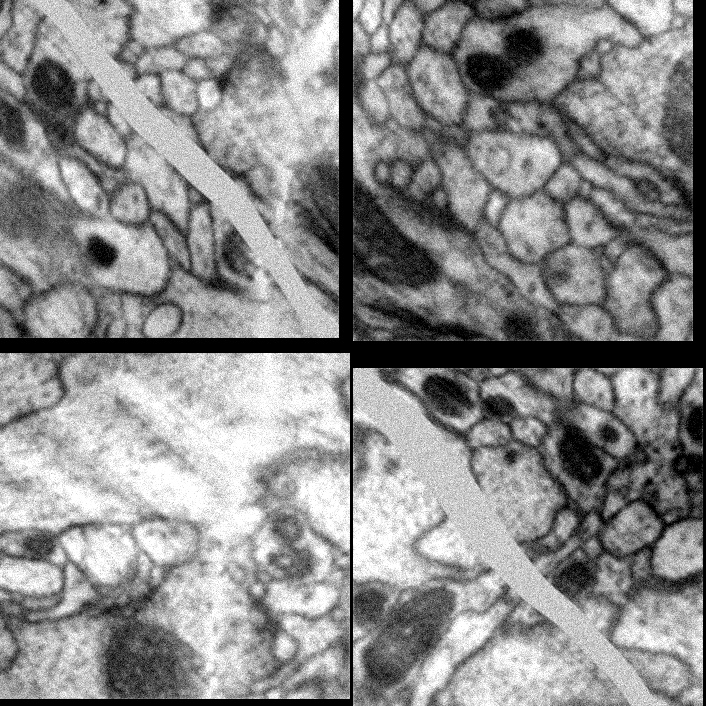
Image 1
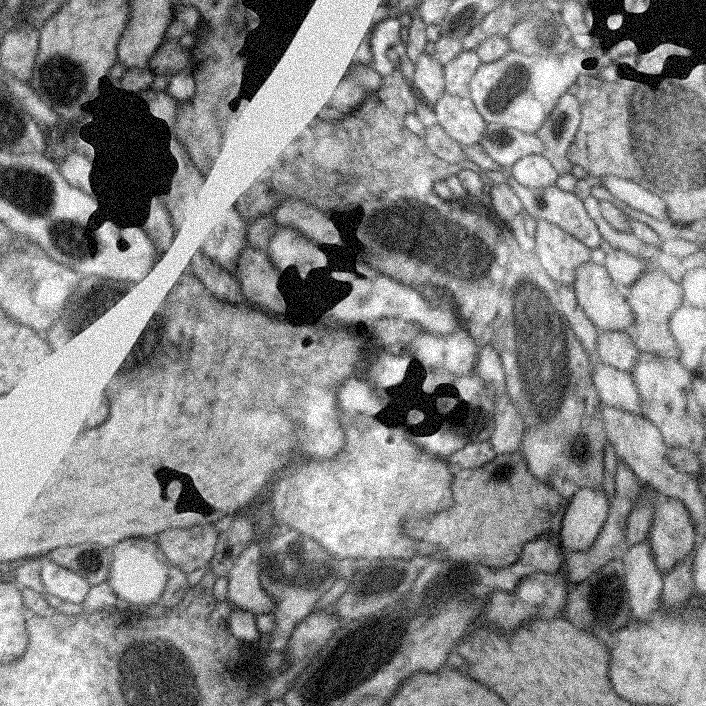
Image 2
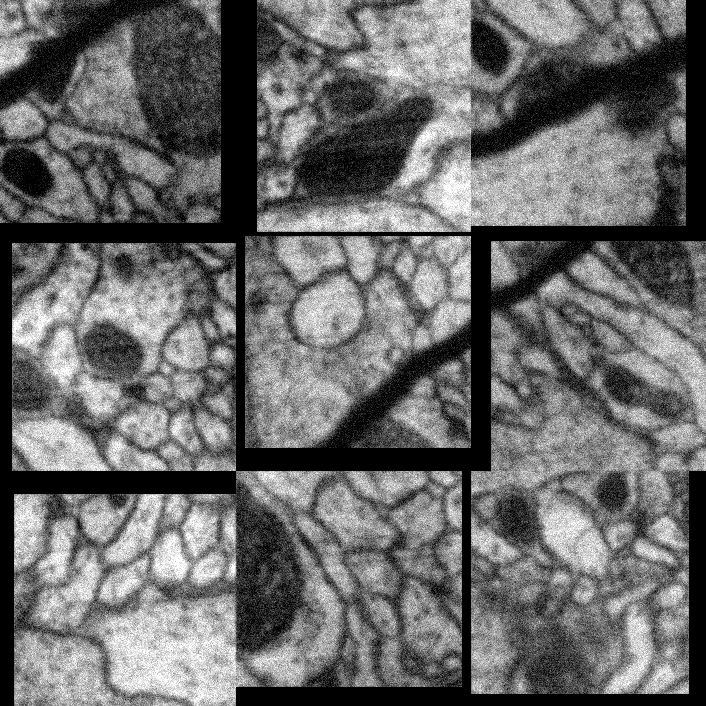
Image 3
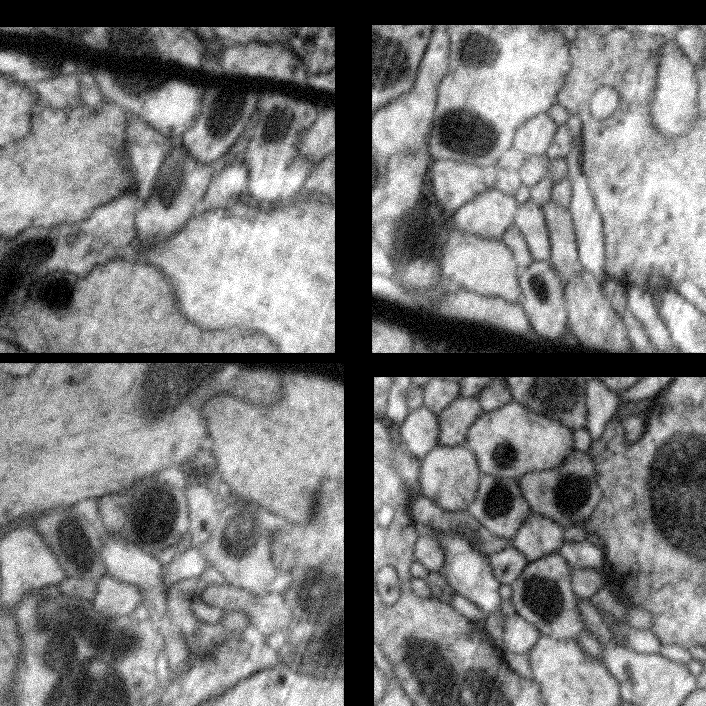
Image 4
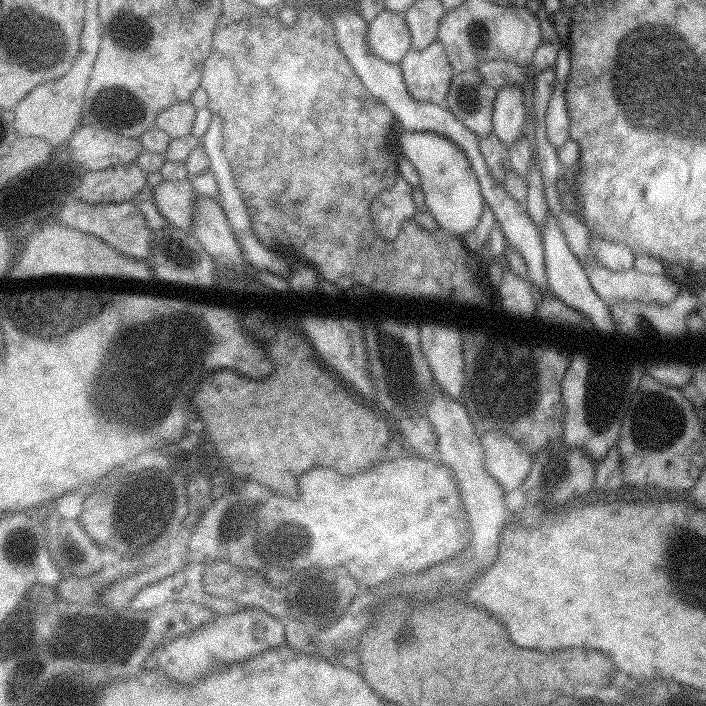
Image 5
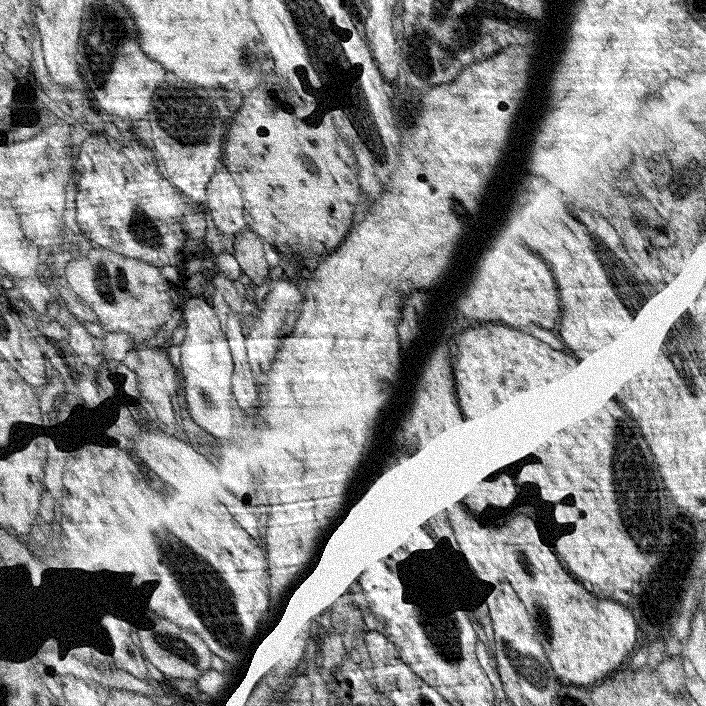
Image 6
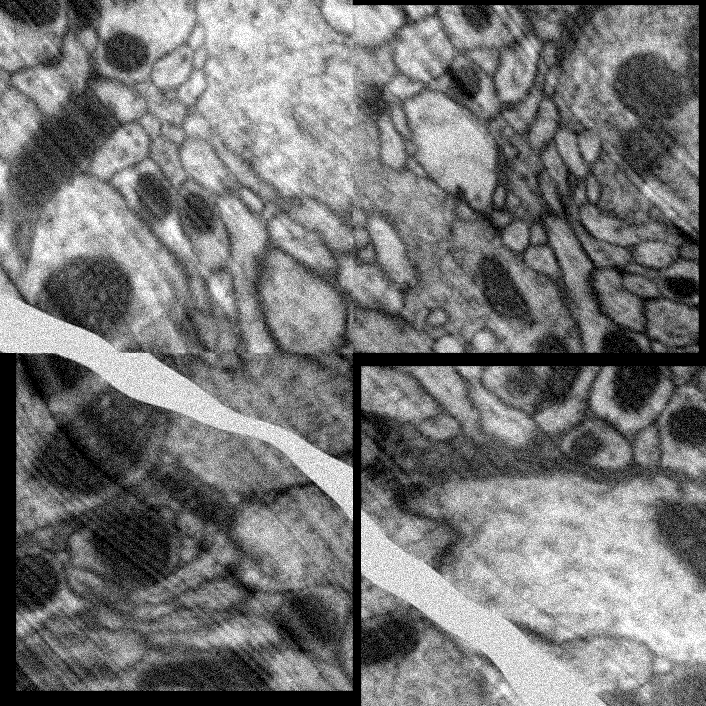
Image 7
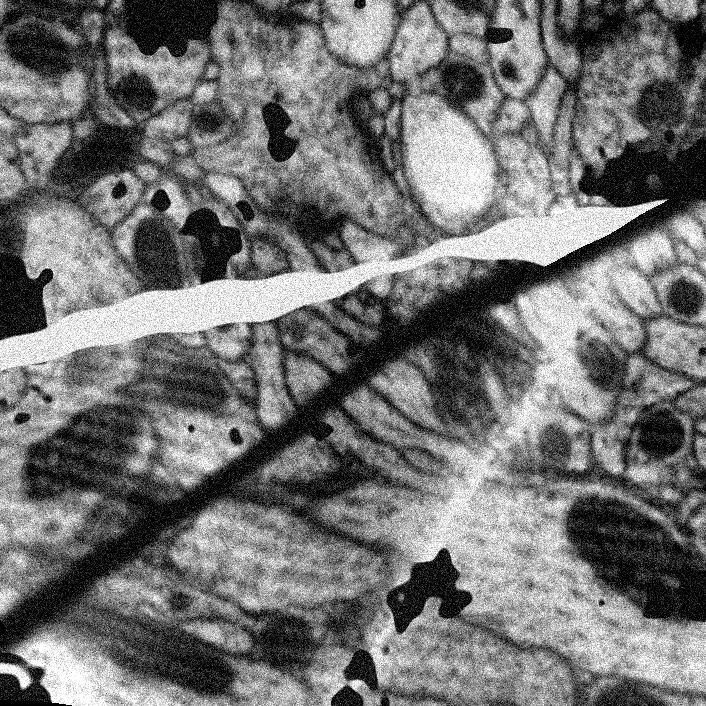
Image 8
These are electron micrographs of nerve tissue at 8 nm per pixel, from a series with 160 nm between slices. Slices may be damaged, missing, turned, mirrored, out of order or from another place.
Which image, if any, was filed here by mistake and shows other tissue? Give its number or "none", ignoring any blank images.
6

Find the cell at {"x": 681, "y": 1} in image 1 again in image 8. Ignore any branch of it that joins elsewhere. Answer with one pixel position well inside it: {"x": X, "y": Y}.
{"x": 462, "y": 4}

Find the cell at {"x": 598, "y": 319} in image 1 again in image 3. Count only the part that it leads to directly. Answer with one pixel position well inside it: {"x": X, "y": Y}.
{"x": 377, "y": 573}

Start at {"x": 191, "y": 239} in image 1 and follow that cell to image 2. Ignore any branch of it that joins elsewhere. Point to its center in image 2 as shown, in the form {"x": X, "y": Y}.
{"x": 267, "y": 290}

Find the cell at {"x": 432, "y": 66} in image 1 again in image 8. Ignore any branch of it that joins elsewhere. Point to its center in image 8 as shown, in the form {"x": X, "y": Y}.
{"x": 421, "y": 42}

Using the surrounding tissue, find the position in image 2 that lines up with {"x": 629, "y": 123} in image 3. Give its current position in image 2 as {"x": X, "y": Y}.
{"x": 226, "y": 410}

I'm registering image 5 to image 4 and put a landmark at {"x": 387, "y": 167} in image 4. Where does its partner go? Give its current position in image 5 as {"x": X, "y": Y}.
{"x": 24, "y": 135}

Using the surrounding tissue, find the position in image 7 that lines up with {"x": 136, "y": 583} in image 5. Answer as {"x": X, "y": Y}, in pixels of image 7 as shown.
{"x": 143, "y": 605}

